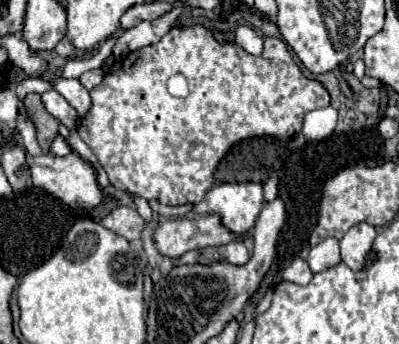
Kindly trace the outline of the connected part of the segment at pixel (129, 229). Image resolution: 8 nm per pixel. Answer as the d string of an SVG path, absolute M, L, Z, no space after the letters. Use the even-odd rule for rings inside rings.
M118 206L118 208L114 208L108 216L102 218L102 224L104 224L108 230L112 230L112 232L128 238L128 240L138 240L146 222L144 222L144 218L136 212L136 208Z

